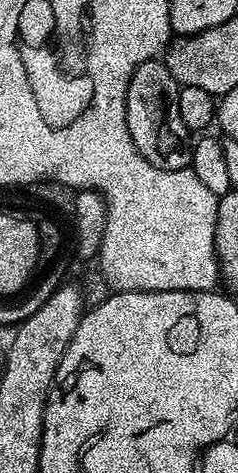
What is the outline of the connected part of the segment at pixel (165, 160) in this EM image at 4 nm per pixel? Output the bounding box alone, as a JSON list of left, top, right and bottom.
[126,59,191,170]

